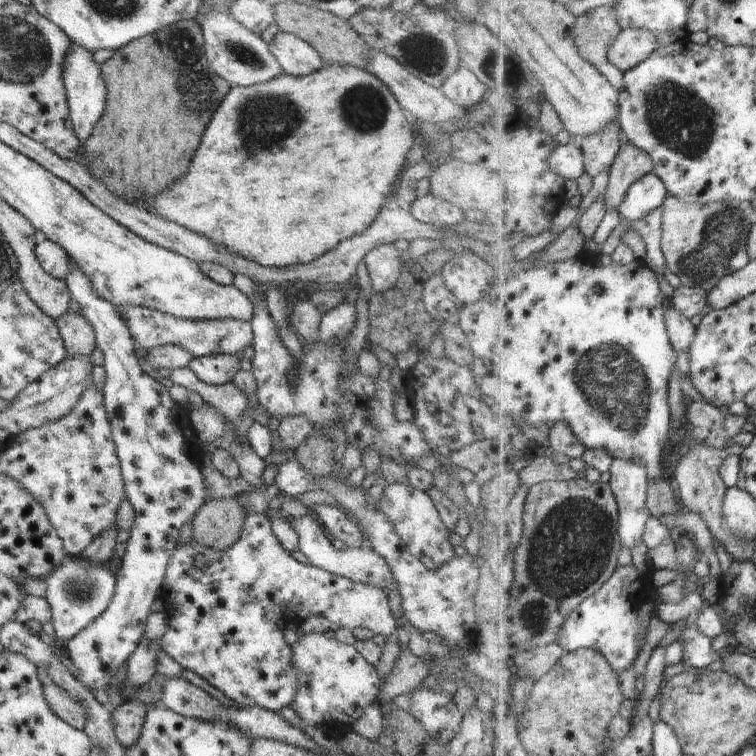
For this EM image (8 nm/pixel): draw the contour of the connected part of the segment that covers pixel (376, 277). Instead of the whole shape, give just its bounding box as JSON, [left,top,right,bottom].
[364,242,403,295]

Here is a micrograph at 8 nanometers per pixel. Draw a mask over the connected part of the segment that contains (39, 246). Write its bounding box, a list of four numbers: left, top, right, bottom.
[34,238,70,280]

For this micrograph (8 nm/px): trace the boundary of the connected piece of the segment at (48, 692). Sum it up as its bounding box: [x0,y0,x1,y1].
[42,683,86,731]

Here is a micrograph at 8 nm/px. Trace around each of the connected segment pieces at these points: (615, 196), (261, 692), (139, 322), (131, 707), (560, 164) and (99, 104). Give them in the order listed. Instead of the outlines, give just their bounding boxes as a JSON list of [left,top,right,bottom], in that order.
[[606,142,654,210],[160,512,398,713],[120,307,253,357],[111,699,148,748],[550,141,586,178],[62,42,107,141]]

